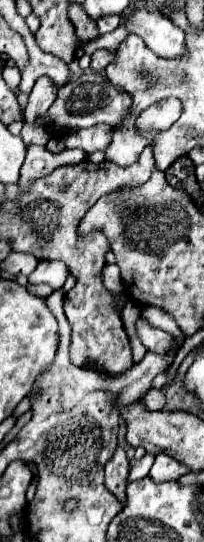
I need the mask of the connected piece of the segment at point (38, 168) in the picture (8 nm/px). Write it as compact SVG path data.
M32 144L32 146L28 146L26 162L24 162L22 170L20 170L18 184L20 184L22 190L28 192L32 182L36 182L38 178L48 176L52 170L56 170L56 168L60 168L64 164L82 162L84 158L86 158L86 152L82 152L82 150L72 150L72 154L66 152L66 150L60 152L60 154L52 154L46 148Z

